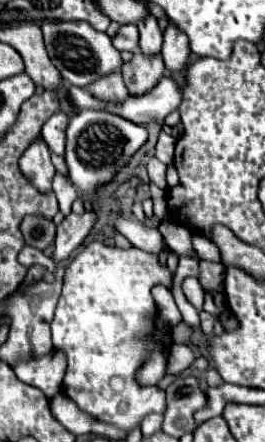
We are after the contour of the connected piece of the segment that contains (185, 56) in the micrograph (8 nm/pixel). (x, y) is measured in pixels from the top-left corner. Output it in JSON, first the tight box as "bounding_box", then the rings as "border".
{"bounding_box":[162,23,190,73],"border":[[[170,23],[164,31],[164,45],[162,45],[162,59],[168,71],[178,73],[188,65],[190,59],[190,47],[188,47],[188,37],[174,25]]]}

